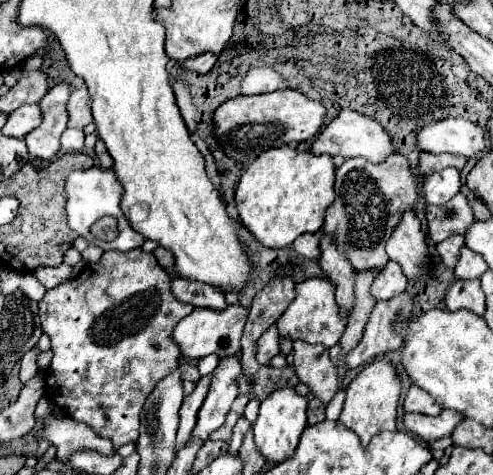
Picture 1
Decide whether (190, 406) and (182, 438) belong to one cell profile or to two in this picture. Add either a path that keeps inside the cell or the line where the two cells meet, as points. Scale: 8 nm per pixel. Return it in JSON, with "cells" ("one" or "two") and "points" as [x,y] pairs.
{"cells":"one","points":[[188,422]]}

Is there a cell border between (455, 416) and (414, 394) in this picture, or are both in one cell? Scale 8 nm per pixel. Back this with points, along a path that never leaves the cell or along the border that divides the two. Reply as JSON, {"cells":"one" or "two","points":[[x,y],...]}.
{"cells":"two","points":[[406,412],[437,416],[439,415],[439,413],[441,413],[442,409]]}

